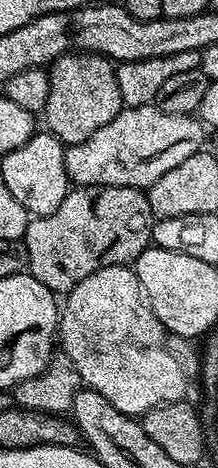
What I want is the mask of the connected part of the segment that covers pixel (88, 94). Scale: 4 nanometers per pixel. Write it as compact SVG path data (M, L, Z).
M64 53L49 66L49 97L43 108L46 128L64 146L76 145L93 131L105 127L124 108L121 91L117 91L115 65L108 57L96 53Z

